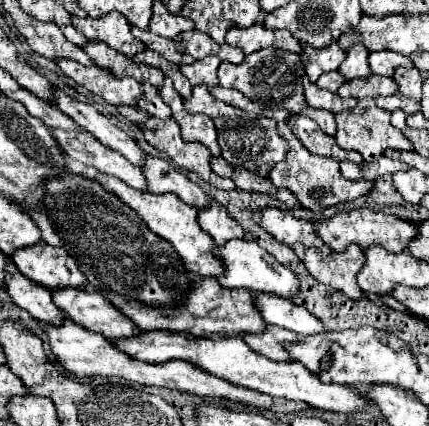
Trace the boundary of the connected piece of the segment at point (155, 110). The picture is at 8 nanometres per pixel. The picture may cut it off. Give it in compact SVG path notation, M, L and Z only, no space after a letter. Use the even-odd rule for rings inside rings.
M143 85L143 97L137 103L139 109L143 109L145 113L157 117L157 119L169 119L171 117L171 109L163 103L163 99L159 97L159 91L151 85Z

